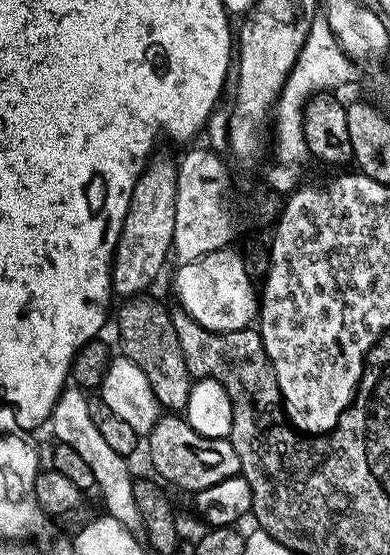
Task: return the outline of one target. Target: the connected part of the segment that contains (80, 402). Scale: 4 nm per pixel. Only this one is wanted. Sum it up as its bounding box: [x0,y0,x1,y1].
[48,384,141,532]

